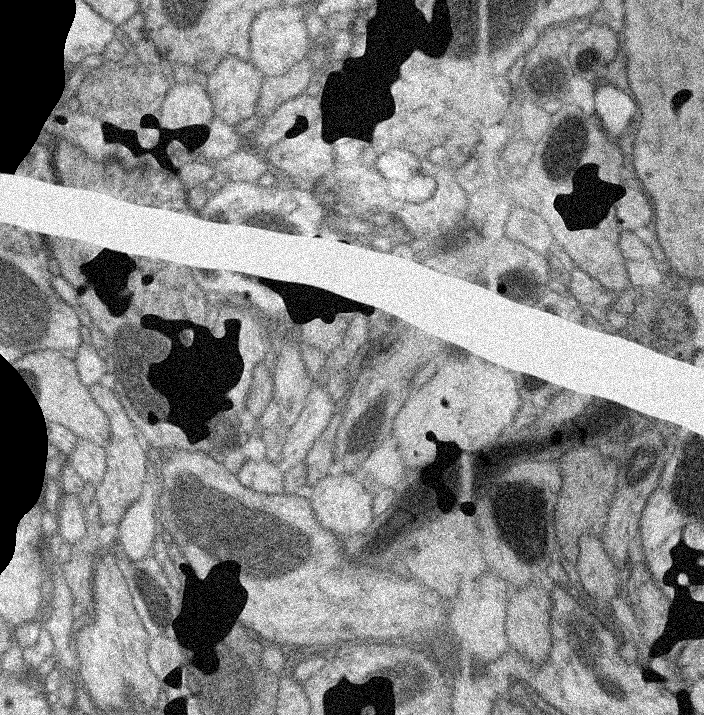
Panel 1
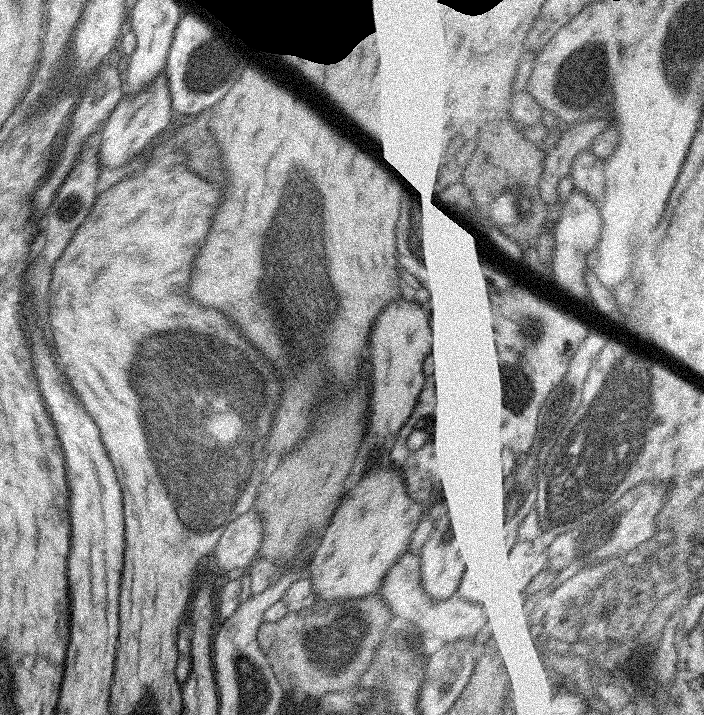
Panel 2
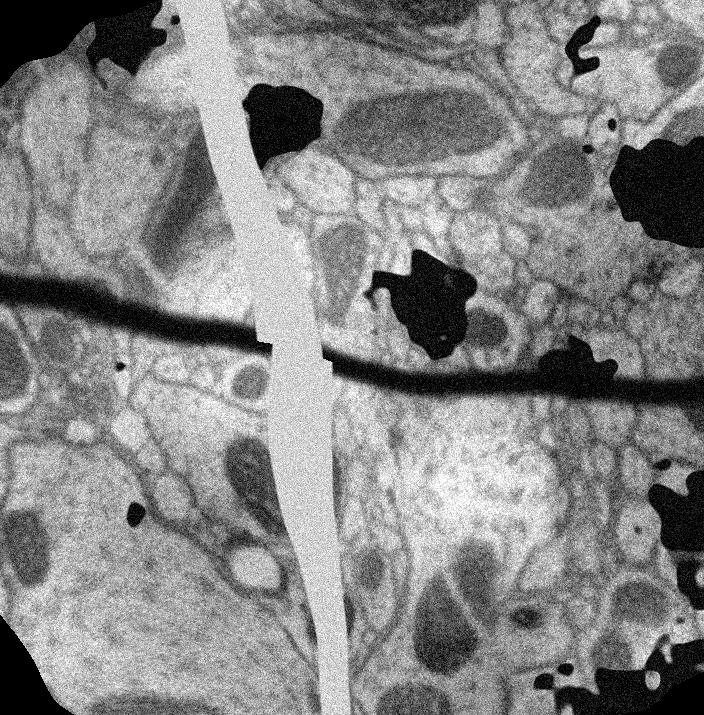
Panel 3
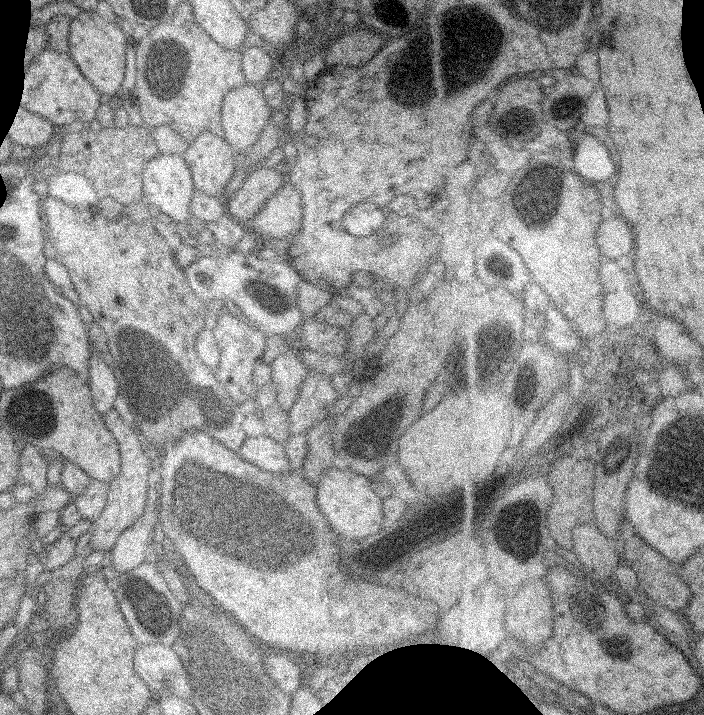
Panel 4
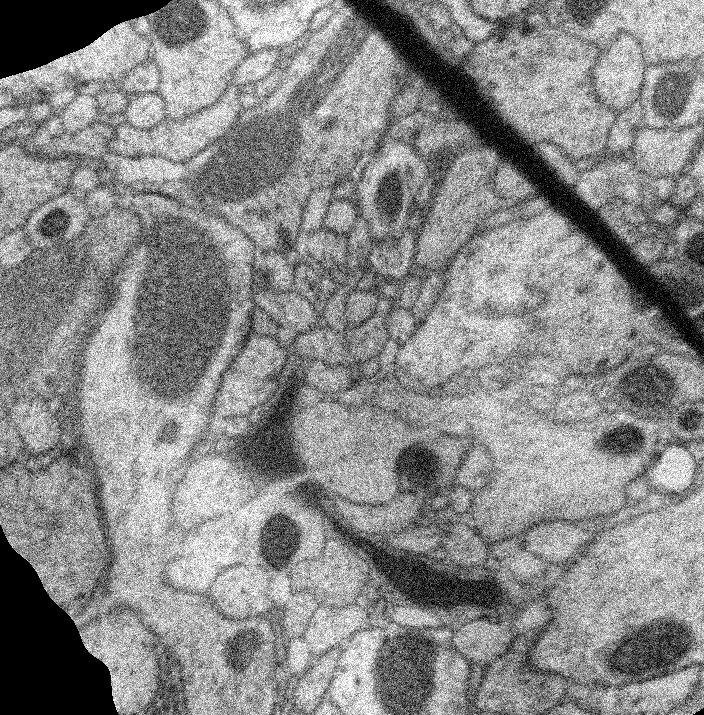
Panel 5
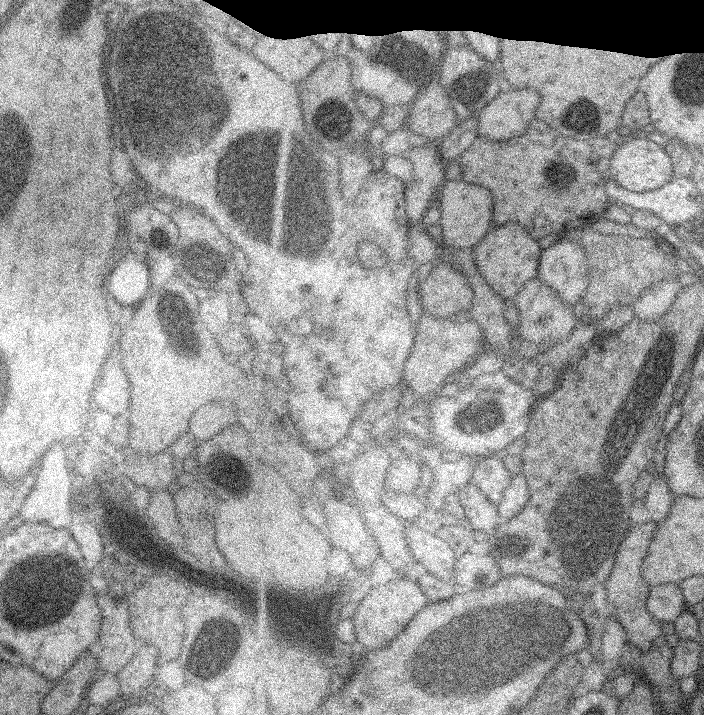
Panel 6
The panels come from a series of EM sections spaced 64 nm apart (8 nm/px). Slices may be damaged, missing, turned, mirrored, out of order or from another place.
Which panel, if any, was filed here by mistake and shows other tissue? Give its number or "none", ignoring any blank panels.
2

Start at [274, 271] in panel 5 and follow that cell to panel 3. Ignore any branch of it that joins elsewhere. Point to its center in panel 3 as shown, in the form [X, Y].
[410, 189]

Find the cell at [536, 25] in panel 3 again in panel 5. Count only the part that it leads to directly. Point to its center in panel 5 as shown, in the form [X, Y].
[175, 141]

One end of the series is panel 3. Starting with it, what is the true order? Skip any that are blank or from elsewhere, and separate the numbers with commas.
3, 4, 1, 6, 5

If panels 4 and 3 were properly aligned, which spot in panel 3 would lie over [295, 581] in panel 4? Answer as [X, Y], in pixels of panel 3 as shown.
[328, 95]

